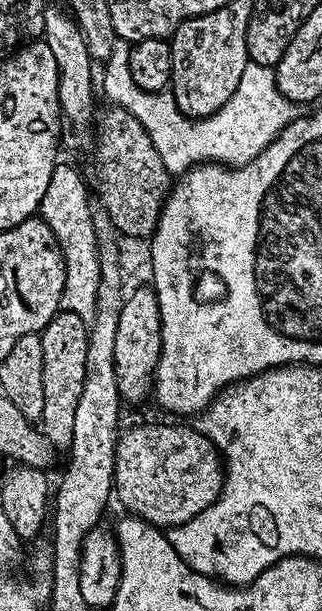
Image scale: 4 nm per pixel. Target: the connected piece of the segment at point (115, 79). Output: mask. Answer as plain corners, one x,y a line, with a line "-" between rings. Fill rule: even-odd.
115,48
112,52
104,64
106,71
100,74
101,93
102,90
106,93
107,103
121,106
144,124
148,136
157,141
160,160
164,160
167,168
189,168
199,164
221,164
227,168
243,166
260,156
260,152
264,152
274,137
296,117
295,103
280,92
272,66
247,61
244,76
240,76
240,84
236,84
236,92
232,92
228,104
207,118
190,118
180,112
173,93
148,92
136,85
132,72
128,72
129,55
126,48

